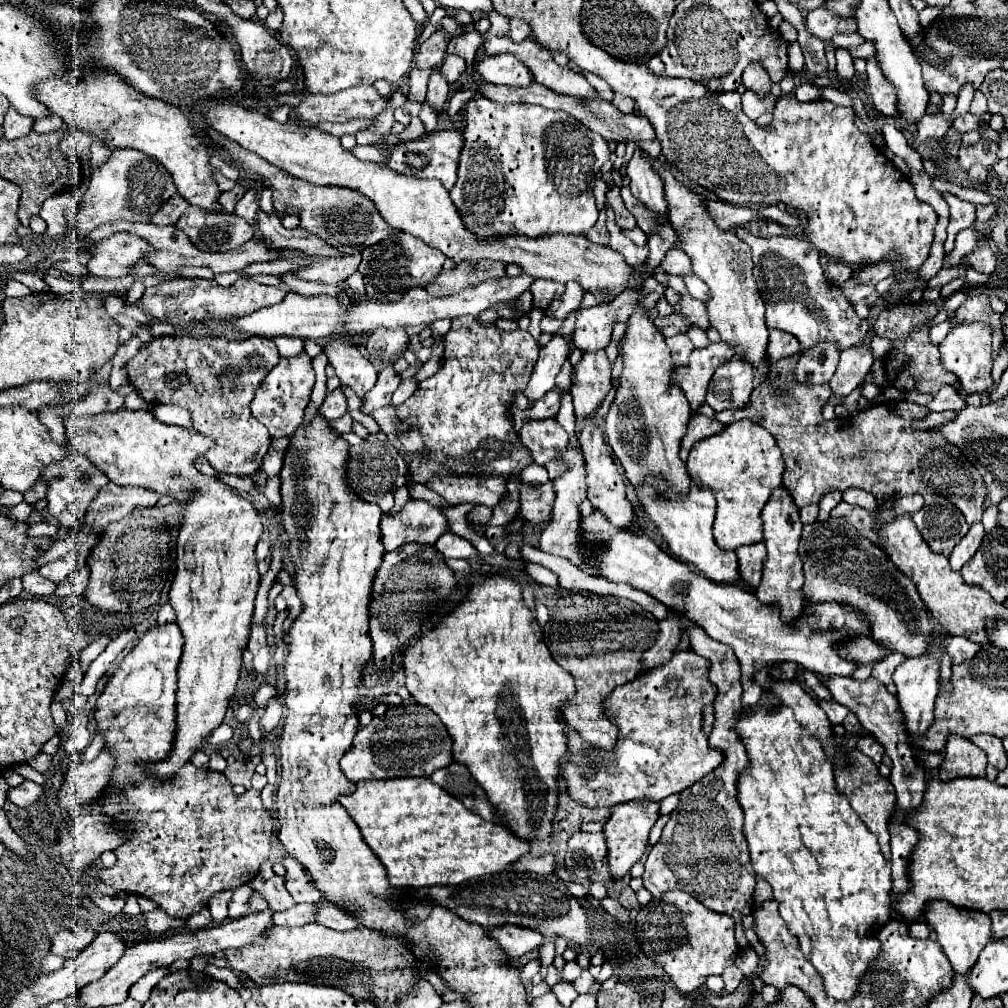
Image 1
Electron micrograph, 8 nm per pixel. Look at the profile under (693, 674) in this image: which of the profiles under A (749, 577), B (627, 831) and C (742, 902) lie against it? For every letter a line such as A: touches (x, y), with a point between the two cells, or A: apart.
A: apart
B: touches (635, 801)
C: touches (710, 770)

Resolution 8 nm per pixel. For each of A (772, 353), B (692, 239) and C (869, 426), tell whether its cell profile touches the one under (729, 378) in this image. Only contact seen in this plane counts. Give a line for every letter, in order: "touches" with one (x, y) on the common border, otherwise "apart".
A: apart
B: touches (746, 359)
C: touches (742, 408)

